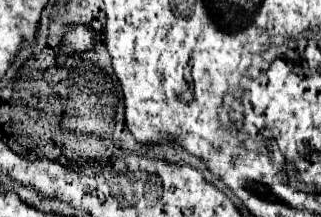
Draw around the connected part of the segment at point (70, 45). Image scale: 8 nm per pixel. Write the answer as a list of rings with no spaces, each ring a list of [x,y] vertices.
[[[76,25],[70,33],[64,35],[64,45],[62,45],[58,63],[60,63],[60,65],[64,63],[66,53],[72,53],[72,51],[78,51],[78,53],[90,51],[90,49],[94,47],[94,43],[96,43],[96,35],[94,35],[94,31],[90,29],[90,25]]]

